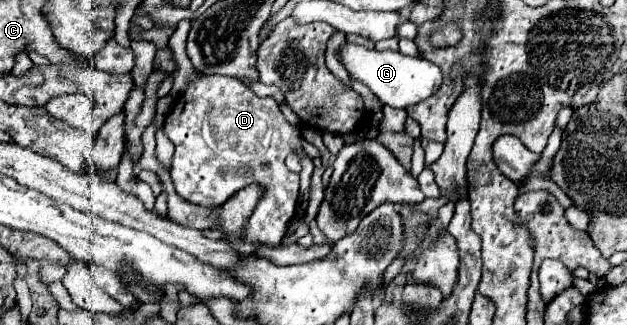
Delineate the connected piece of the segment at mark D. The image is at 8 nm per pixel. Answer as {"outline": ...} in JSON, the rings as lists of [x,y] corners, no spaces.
{"outline":[[[203,76],[189,84],[189,88],[179,96],[175,106],[165,118],[163,132],[167,138],[175,144],[173,154],[173,168],[171,168],[171,180],[175,186],[175,192],[193,204],[203,206],[221,206],[225,200],[229,200],[237,190],[257,182],[265,188],[265,196],[261,198],[259,206],[249,218],[247,224],[247,240],[241,244],[233,244],[233,248],[241,254],[251,254],[255,242],[265,242],[277,246],[281,238],[285,236],[287,224],[295,214],[295,204],[299,198],[299,174],[289,172],[285,166],[285,158],[303,148],[303,134],[299,126],[293,126],[285,120],[281,114],[277,102],[273,98],[259,98],[253,94],[247,86],[243,86],[239,80],[229,76]]]}

